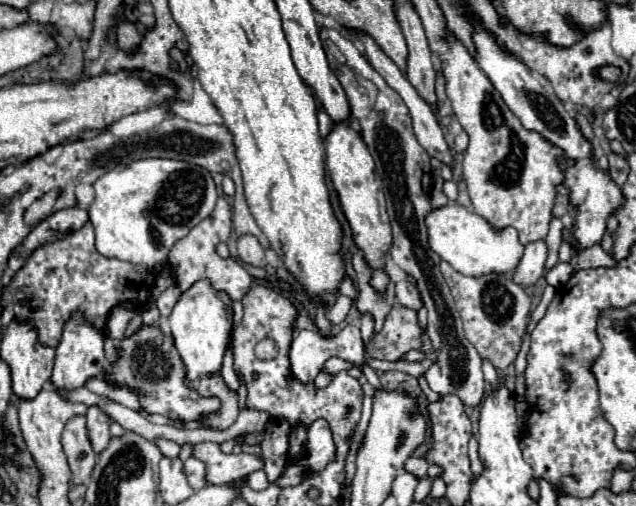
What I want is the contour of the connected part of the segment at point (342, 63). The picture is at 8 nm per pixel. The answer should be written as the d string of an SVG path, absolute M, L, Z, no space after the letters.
M322 29L320 39L328 57L330 69L340 79L352 109L352 117L358 119L362 127L364 143L368 145L370 155L376 163L376 173L382 179L388 215L392 223L392 261L410 277L414 277L416 287L428 309L428 335L432 339L434 351L438 353L438 365L426 371L426 381L432 391L440 395L458 395L466 405L480 405L484 397L484 375L482 375L482 357L474 351L474 345L466 339L462 329L462 319L450 295L450 289L440 273L440 257L428 247L424 217L430 211L430 187L432 187L432 169L430 157L424 147L418 143L412 117L402 101L402 97L382 79L382 75L360 55L354 43L342 37L334 29Z

